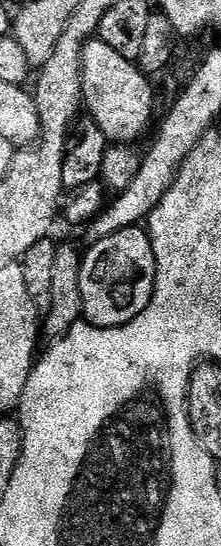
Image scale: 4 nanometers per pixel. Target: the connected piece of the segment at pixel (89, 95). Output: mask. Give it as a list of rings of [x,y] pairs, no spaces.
[[[100,38],[90,39],[83,47],[82,84],[85,111],[89,119],[106,135],[107,141],[118,146],[129,145],[133,136],[140,135],[149,126],[150,119],[154,116],[154,88],[150,85],[153,83],[143,76],[142,69],[135,61],[116,54],[116,50],[112,50],[112,46],[108,46]]]

